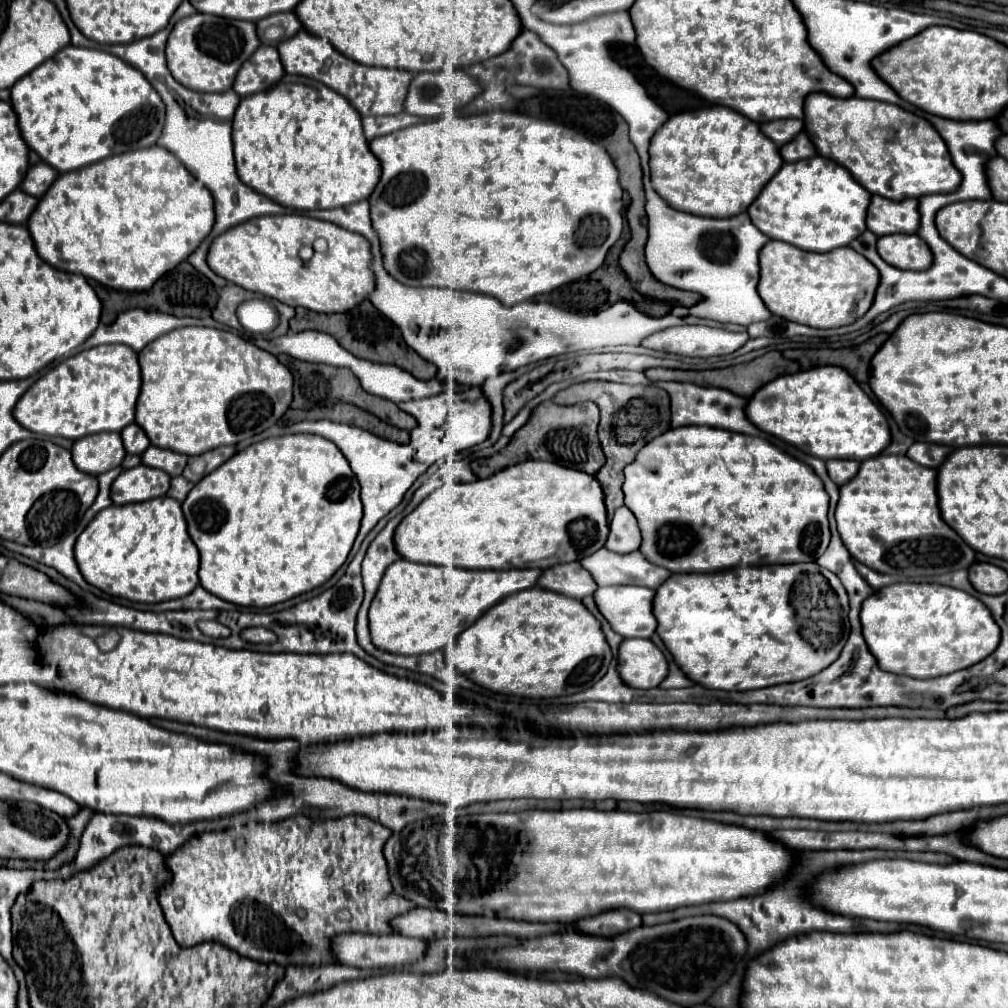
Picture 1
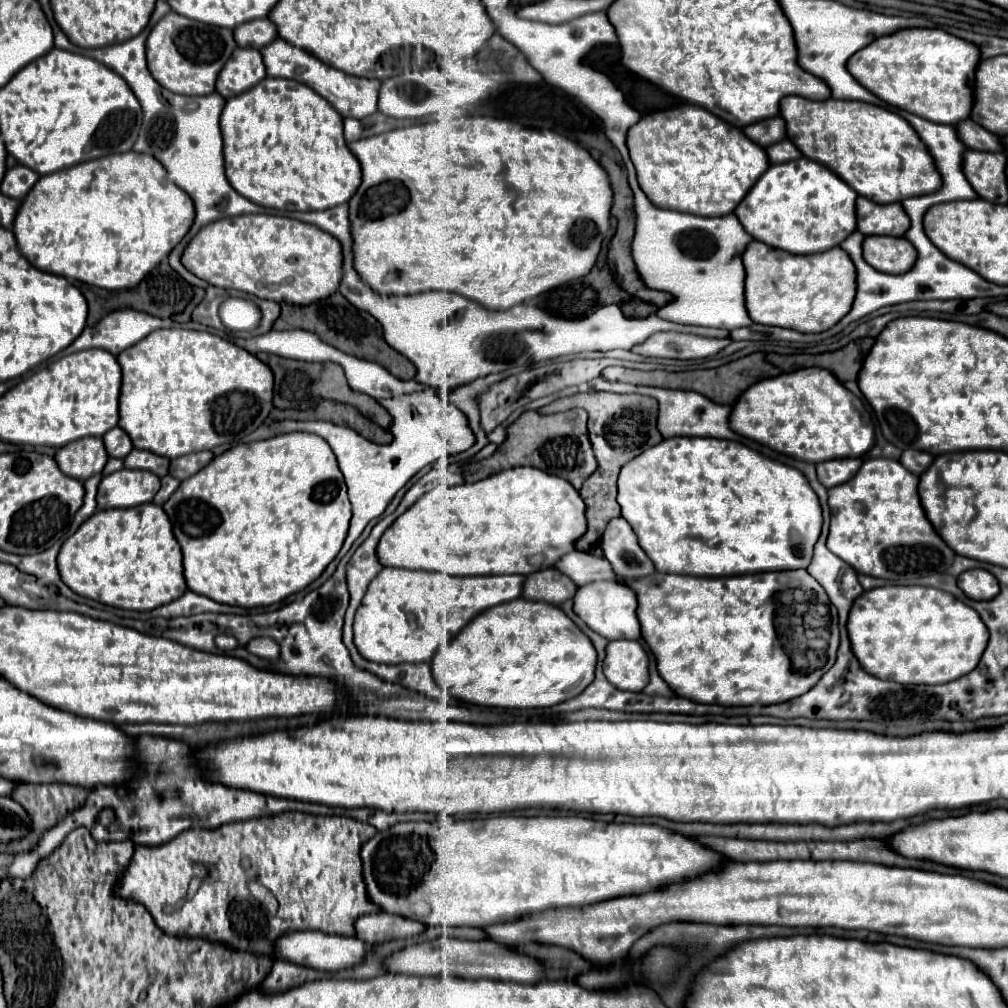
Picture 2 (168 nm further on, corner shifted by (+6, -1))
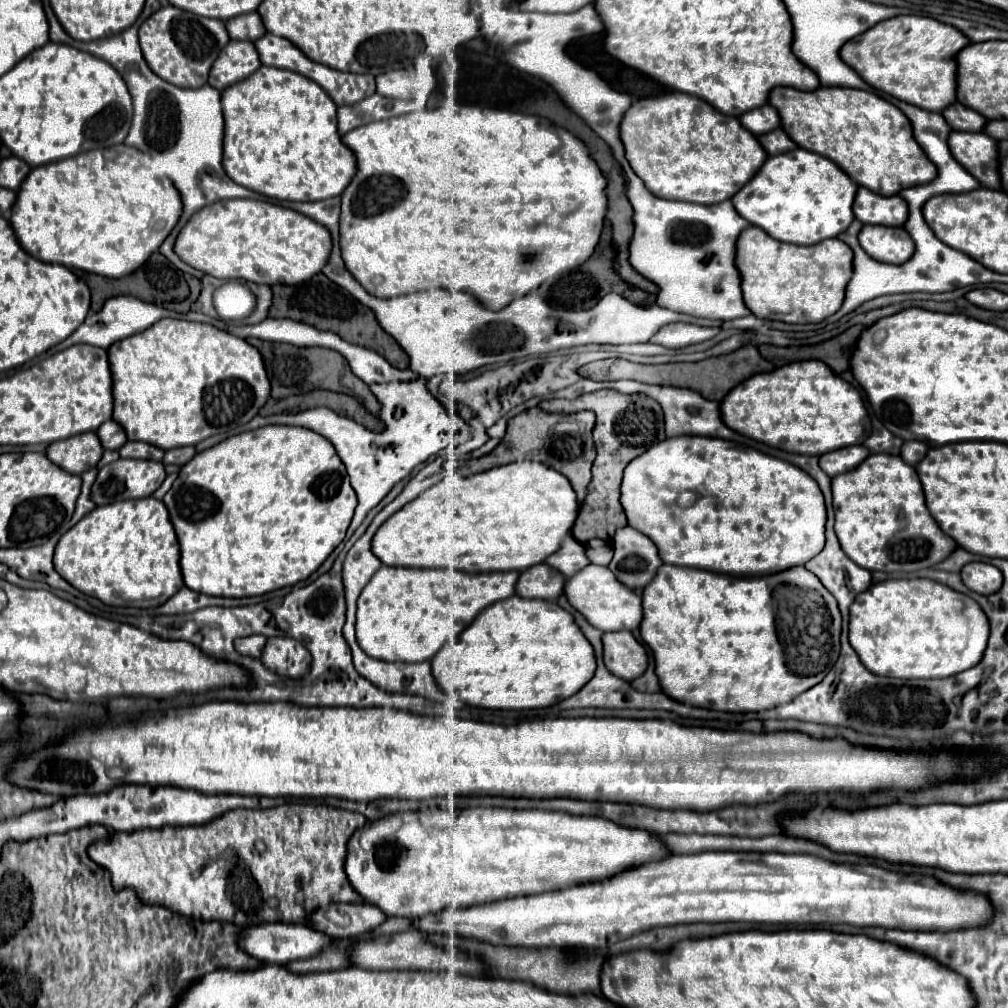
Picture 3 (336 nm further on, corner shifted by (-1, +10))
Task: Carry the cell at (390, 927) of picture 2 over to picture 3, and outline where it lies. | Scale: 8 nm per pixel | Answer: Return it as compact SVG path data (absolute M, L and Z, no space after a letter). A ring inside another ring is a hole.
M331 904L311 914L311 926L331 938L353 938L375 930L387 914L373 904Z

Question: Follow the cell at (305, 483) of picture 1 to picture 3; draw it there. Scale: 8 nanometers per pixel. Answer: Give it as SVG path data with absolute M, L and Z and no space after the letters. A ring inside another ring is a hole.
M263 426L253 432L229 436L227 440L219 442L217 446L195 454L195 458L189 460L181 468L177 480L173 482L171 490L165 494L163 502L171 514L171 522L175 526L175 532L177 532L177 538L181 544L181 562L179 564L181 564L185 586L193 588L197 592L211 594L211 596L243 598L243 596L261 596L265 592L293 586L293 584L309 578L309 574L313 574L327 560L327 556L343 542L345 532L353 518L353 510L357 506L357 496L349 484L349 474L345 470L345 464L337 456L331 442L325 440L325 436L321 436L309 428L301 428L301 426Z

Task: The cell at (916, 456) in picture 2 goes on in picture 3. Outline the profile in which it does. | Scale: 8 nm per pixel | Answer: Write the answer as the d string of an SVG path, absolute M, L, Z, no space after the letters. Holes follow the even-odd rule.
M911 440L911 442L905 442L903 444L903 448L901 448L901 458L907 462L907 464L911 464L911 466L915 466L917 462L921 462L923 458L925 458L925 452L929 450L929 446L925 444L925 442L921 442L921 440Z

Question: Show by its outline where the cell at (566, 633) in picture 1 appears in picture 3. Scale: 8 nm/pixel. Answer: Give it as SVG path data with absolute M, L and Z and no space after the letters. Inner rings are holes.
M515 594L509 600L499 600L485 608L455 642L447 642L445 648L437 652L431 660L431 668L437 684L447 696L457 696L469 706L523 710L551 706L557 700L573 696L593 678L597 662L591 642L567 610L551 600L525 600Z

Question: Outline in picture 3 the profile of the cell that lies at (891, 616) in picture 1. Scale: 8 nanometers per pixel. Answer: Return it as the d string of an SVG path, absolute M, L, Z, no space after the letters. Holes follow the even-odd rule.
M885 580L855 596L851 604L849 642L865 668L893 678L947 678L983 658L989 620L981 606L935 580Z

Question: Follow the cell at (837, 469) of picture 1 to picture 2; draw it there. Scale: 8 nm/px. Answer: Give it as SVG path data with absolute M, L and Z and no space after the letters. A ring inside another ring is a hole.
M832 459L832 461L818 463L816 465L818 479L826 489L830 489L834 485L842 485L848 479L852 479L860 469L860 465L862 465L862 459Z

